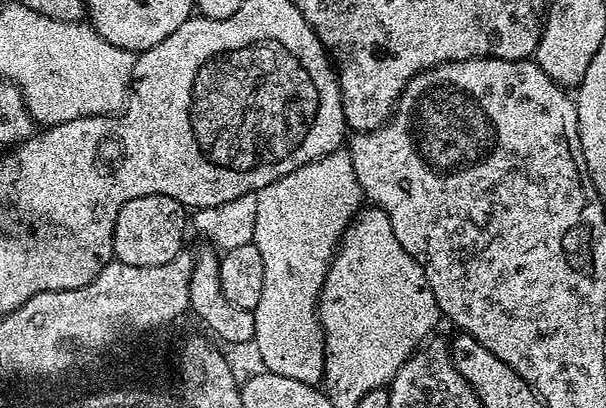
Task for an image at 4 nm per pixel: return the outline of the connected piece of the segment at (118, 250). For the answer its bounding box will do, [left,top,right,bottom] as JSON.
[112,194,187,266]

